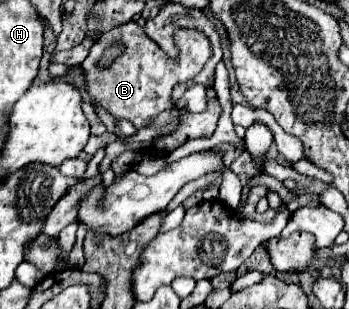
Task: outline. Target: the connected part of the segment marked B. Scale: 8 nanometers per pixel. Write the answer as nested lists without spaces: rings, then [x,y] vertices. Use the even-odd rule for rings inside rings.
[[[133,20],[119,26],[117,30],[109,30],[101,34],[101,38],[91,46],[89,56],[81,62],[83,80],[87,84],[87,92],[91,100],[95,104],[101,104],[115,118],[129,120],[137,130],[147,128],[155,116],[173,108],[173,100],[171,100],[173,86],[179,80],[193,78],[203,68],[205,60],[209,60],[211,56],[209,40],[197,30],[179,28],[174,34],[174,41],[179,49],[179,55],[177,60],[169,60],[165,52],[151,38],[147,38],[143,28],[139,28],[137,22]],[[117,40],[123,40],[125,44],[123,56],[119,56],[107,70],[97,68],[95,62],[101,58],[105,44],[113,44]]]

